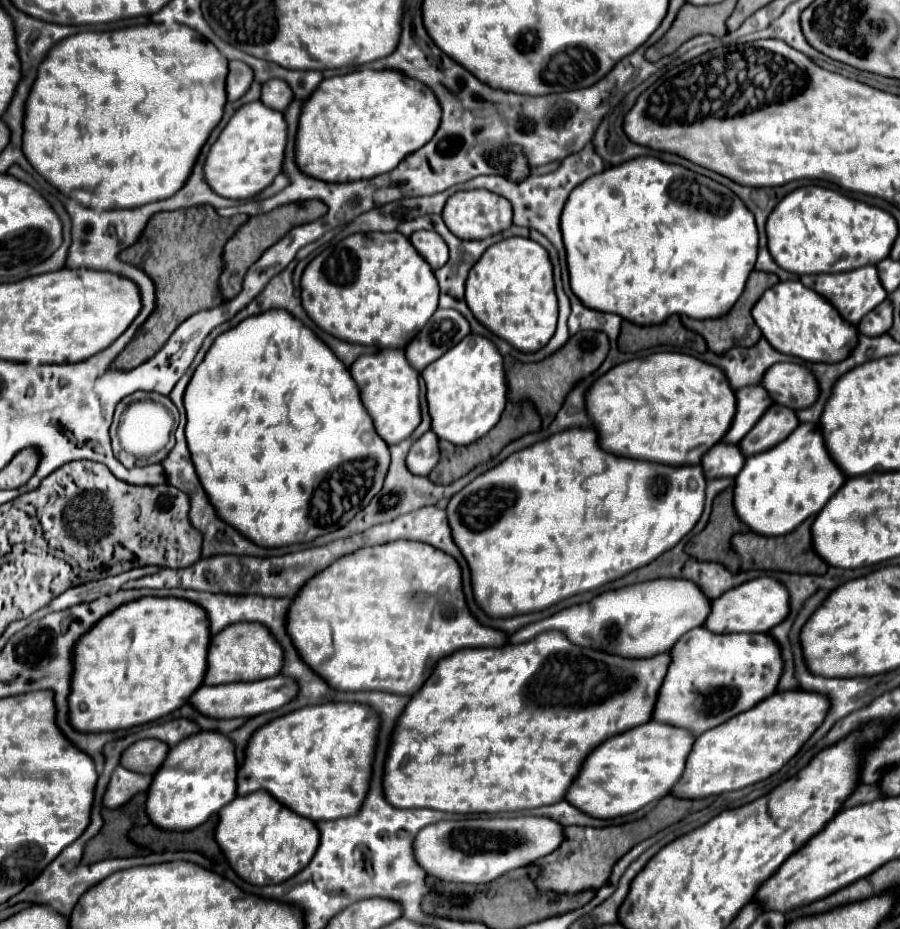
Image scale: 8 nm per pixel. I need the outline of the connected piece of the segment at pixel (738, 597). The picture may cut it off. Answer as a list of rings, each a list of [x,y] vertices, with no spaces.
[[[757,577],[713,599],[709,617],[705,619],[703,627],[709,629],[711,633],[767,633],[775,625],[779,625],[787,617],[787,613],[789,613],[787,589],[771,577]]]

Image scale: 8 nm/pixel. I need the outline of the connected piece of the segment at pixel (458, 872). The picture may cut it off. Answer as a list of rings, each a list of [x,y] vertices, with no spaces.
[[[545,817],[515,819],[459,819],[427,825],[413,841],[413,855],[427,875],[455,883],[487,883],[499,875],[525,867],[555,851],[563,841],[563,827]]]

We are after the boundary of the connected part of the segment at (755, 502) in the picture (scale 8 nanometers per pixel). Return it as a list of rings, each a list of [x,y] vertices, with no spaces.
[[[803,423],[773,449],[747,457],[745,467],[735,477],[735,515],[753,533],[779,537],[817,515],[843,483],[845,475],[827,453],[821,427]]]

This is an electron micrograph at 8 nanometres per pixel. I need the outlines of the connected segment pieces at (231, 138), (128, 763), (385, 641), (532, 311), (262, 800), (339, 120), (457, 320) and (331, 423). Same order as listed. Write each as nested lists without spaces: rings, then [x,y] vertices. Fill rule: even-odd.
[[[261,101],[243,105],[235,111],[207,153],[203,165],[207,185],[225,199],[249,199],[257,195],[281,173],[285,141],[287,125],[281,111],[269,109]]]
[[[141,739],[133,743],[125,753],[121,755],[121,767],[129,771],[137,771],[141,775],[153,775],[157,767],[165,761],[169,747],[161,743],[159,739]]]
[[[393,541],[393,543],[385,543],[377,547],[365,547],[353,555],[349,553],[349,557],[339,557],[333,565],[329,565],[329,569],[325,569],[325,573],[319,573],[317,577],[313,577],[313,581],[309,581],[309,585],[305,585],[301,593],[297,593],[297,597],[291,601],[287,609],[285,621],[287,621],[285,629],[293,645],[297,645],[297,653],[301,653],[301,659],[307,661],[309,669],[313,669],[331,689],[337,689],[337,691],[385,691],[385,693],[397,693],[397,695],[413,695],[429,677],[429,665],[433,671],[433,665],[441,657],[447,657],[453,651],[465,649],[465,647],[503,647],[507,643],[507,635],[503,631],[487,629],[479,625],[475,617],[469,613],[465,597],[463,597],[461,569],[457,561],[449,557],[447,553],[441,553],[439,549],[433,549],[431,545],[417,543],[417,541]]]
[[[507,237],[491,245],[471,267],[465,301],[473,315],[515,349],[531,353],[541,349],[555,333],[557,295],[549,253],[529,237]]]
[[[255,791],[225,805],[219,811],[215,837],[233,871],[247,883],[259,887],[277,885],[297,875],[311,861],[319,845],[315,823],[289,811],[267,791]]]
[[[355,71],[321,81],[313,97],[303,103],[297,135],[295,135],[295,163],[307,177],[327,183],[349,183],[371,179],[393,171],[407,155],[421,149],[437,131],[441,107],[431,89],[423,83],[405,77],[399,71]]]
[[[437,309],[429,323],[405,347],[405,355],[417,371],[423,371],[465,335],[469,335],[469,323],[461,313],[455,309]]]
[[[271,309],[269,313],[259,313],[243,319],[237,327],[221,333],[211,349],[207,351],[203,363],[195,369],[187,389],[185,389],[185,411],[187,411],[187,425],[185,425],[185,437],[191,451],[193,465],[197,469],[199,481],[203,489],[209,495],[209,501],[217,509],[219,517],[241,531],[247,539],[261,547],[283,547],[291,543],[307,543],[313,541],[319,535],[325,535],[333,529],[339,529],[347,521],[355,517],[357,511],[361,511],[369,501],[381,491],[389,463],[391,453],[389,445],[377,437],[377,431],[373,429],[373,419],[369,417],[367,409],[361,401],[361,391],[357,389],[357,383],[353,381],[349,367],[343,365],[343,361],[331,351],[331,347],[321,341],[307,325],[297,321],[291,313],[285,313],[283,309]]]

